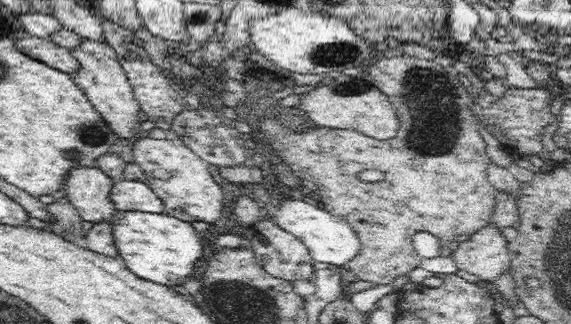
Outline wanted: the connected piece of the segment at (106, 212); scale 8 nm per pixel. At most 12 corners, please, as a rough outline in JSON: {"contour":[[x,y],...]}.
{"contour":[[97,166],[71,171],[62,191],[95,224],[118,210],[115,181]]}

